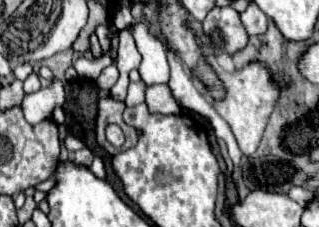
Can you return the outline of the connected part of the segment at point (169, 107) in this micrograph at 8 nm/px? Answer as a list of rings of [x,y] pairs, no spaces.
[[[147,86],[145,88],[145,102],[151,114],[177,114],[179,106],[173,100],[169,88],[161,86]]]

